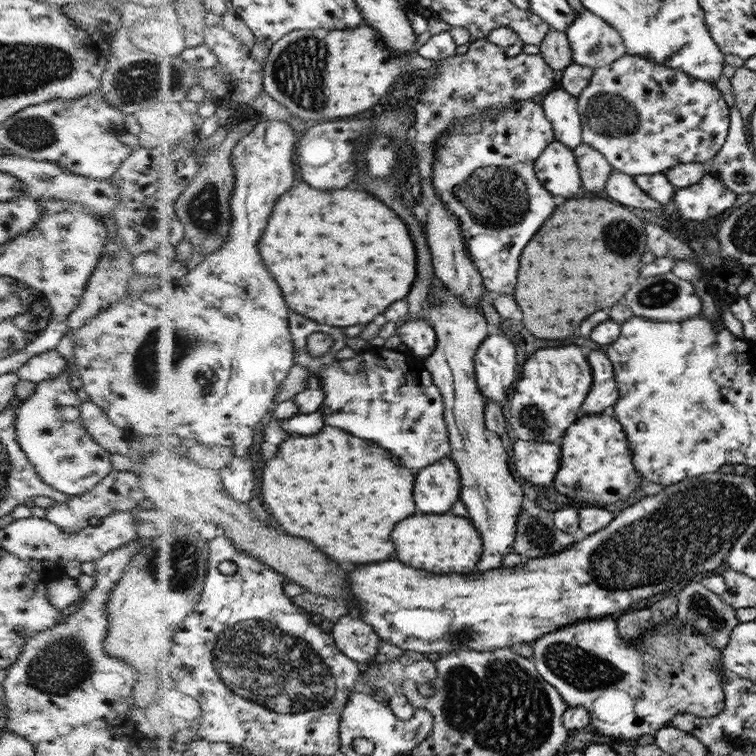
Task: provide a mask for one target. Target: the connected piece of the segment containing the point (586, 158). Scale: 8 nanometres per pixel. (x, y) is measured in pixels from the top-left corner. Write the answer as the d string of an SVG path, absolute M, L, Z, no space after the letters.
M587 144L578 145L574 154L580 168L581 185L592 192L602 190L613 171L606 157Z

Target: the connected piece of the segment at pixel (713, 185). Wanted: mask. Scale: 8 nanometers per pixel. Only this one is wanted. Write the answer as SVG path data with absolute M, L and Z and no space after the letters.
M713 170L706 172L695 185L676 189L673 203L678 216L702 223L708 218L722 215L736 202L736 196Z

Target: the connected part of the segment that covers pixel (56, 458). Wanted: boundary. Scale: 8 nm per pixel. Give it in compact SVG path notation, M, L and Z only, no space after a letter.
M70 332L62 337L55 349L66 361L66 368L56 378L39 382L36 385L35 391L28 398L17 401L20 404L16 411L17 441L20 443L21 449L29 458L29 461L35 466L38 476L46 484L53 486L54 489L73 497L92 490L103 478L108 476L113 466L111 465L111 453L103 446L100 446L88 434L80 414L82 403L78 399L78 395L76 395L76 390L72 389L68 383L68 378L73 375L68 366L69 360L73 359L76 361L76 356L74 356L74 339Z

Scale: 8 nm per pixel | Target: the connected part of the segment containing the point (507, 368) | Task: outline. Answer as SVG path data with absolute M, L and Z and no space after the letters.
M487 336L487 340L479 346L475 357L479 390L487 395L488 400L506 398L506 390L510 390L512 380L516 378L516 348L504 336Z

